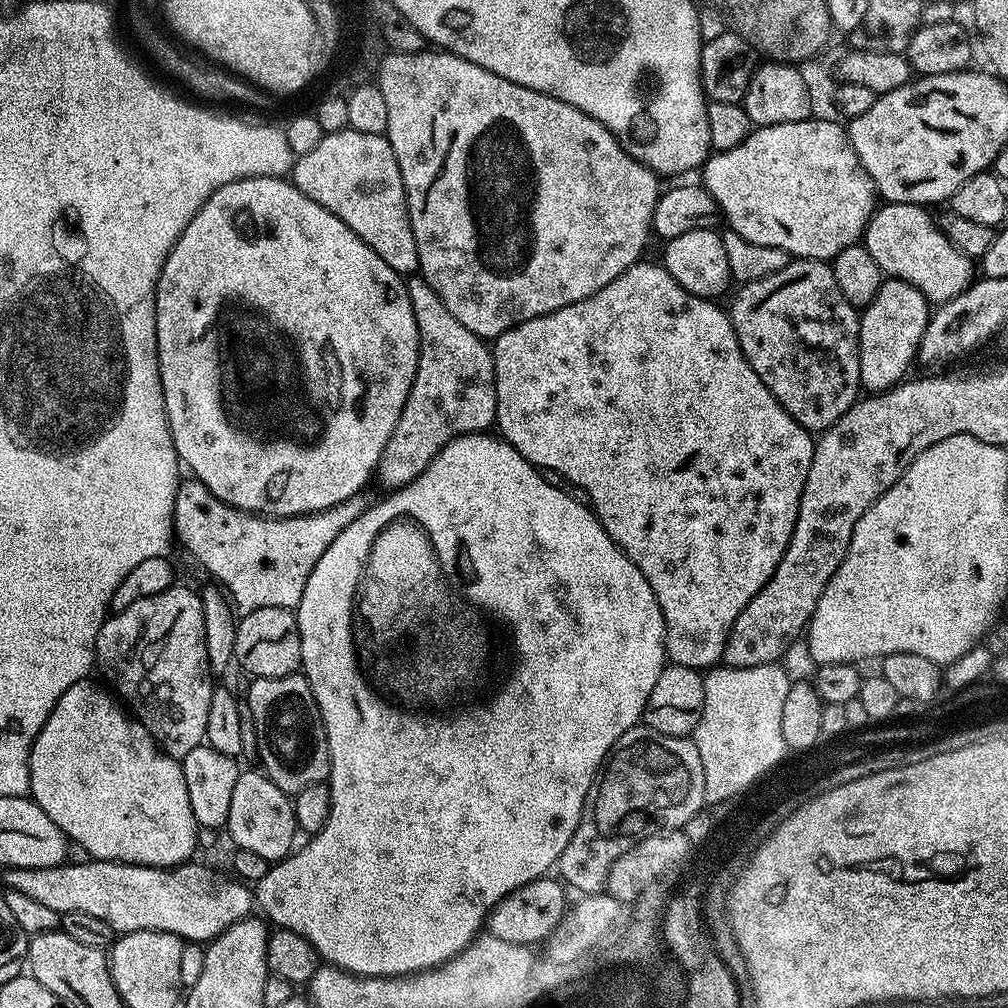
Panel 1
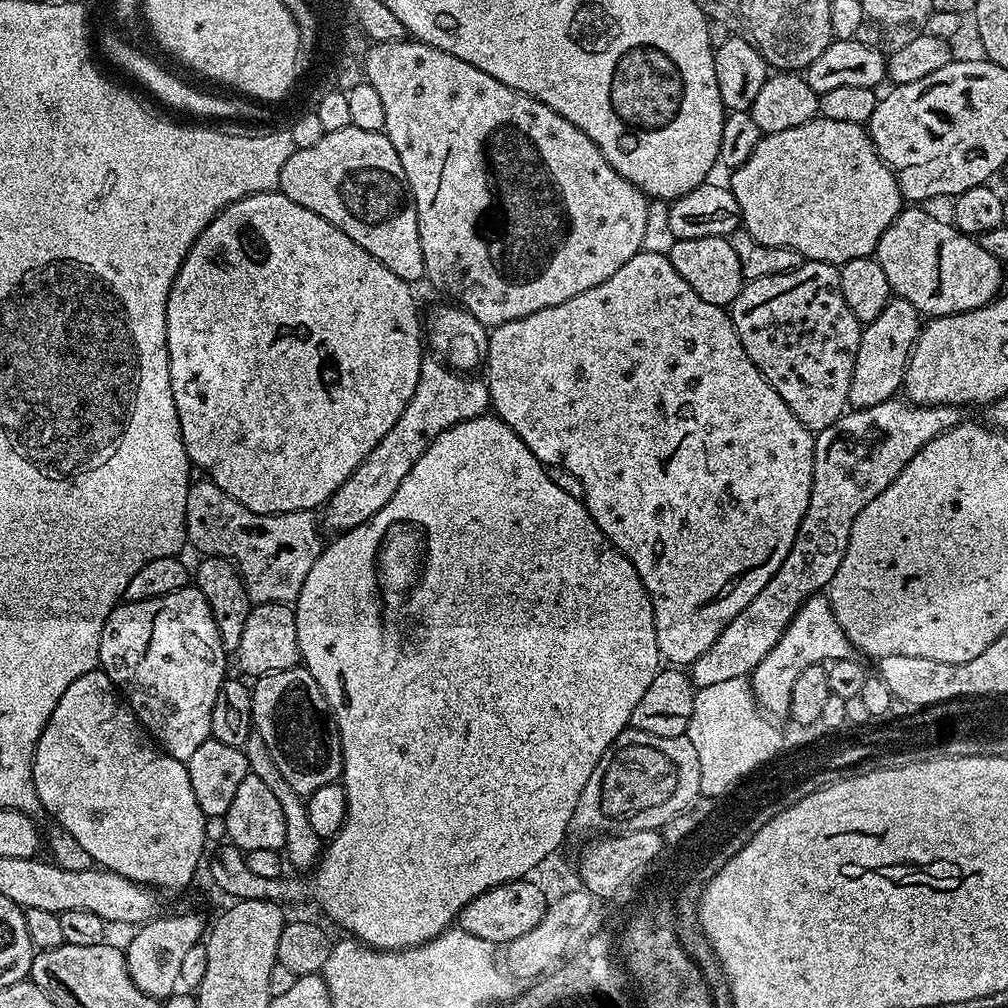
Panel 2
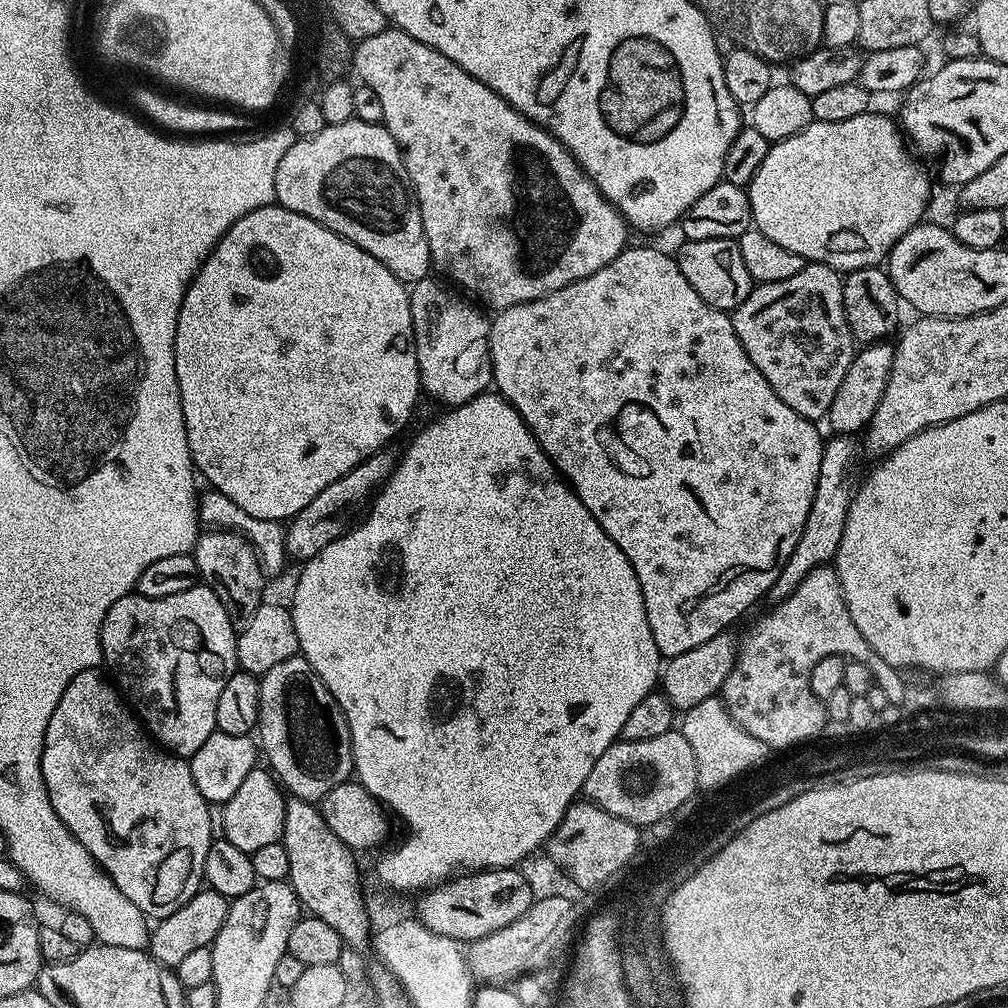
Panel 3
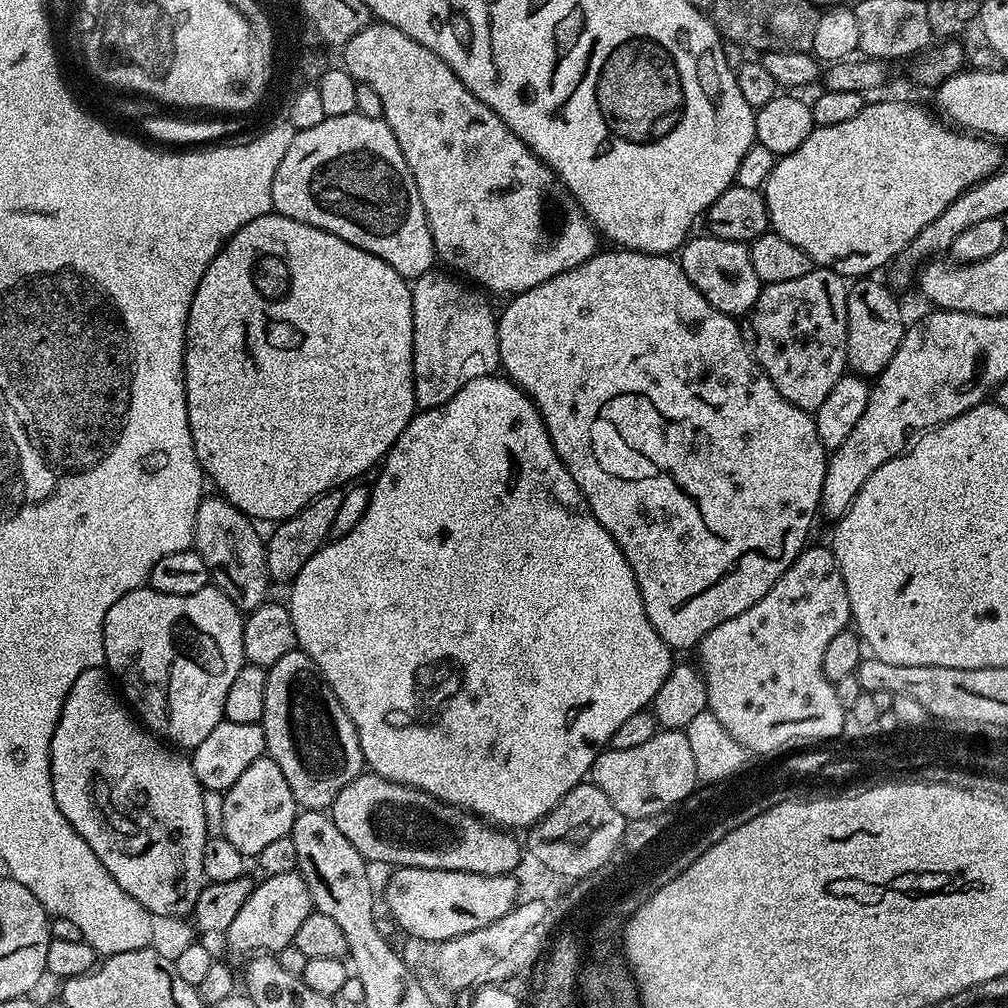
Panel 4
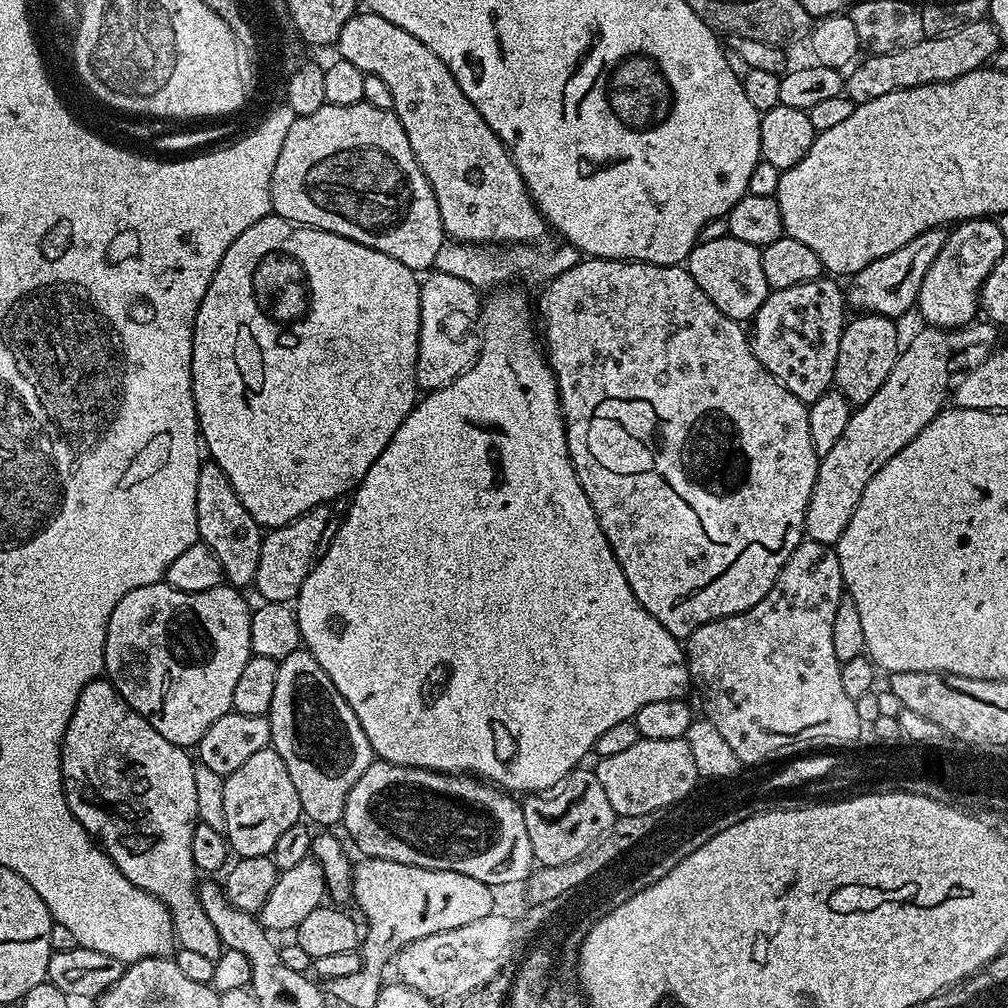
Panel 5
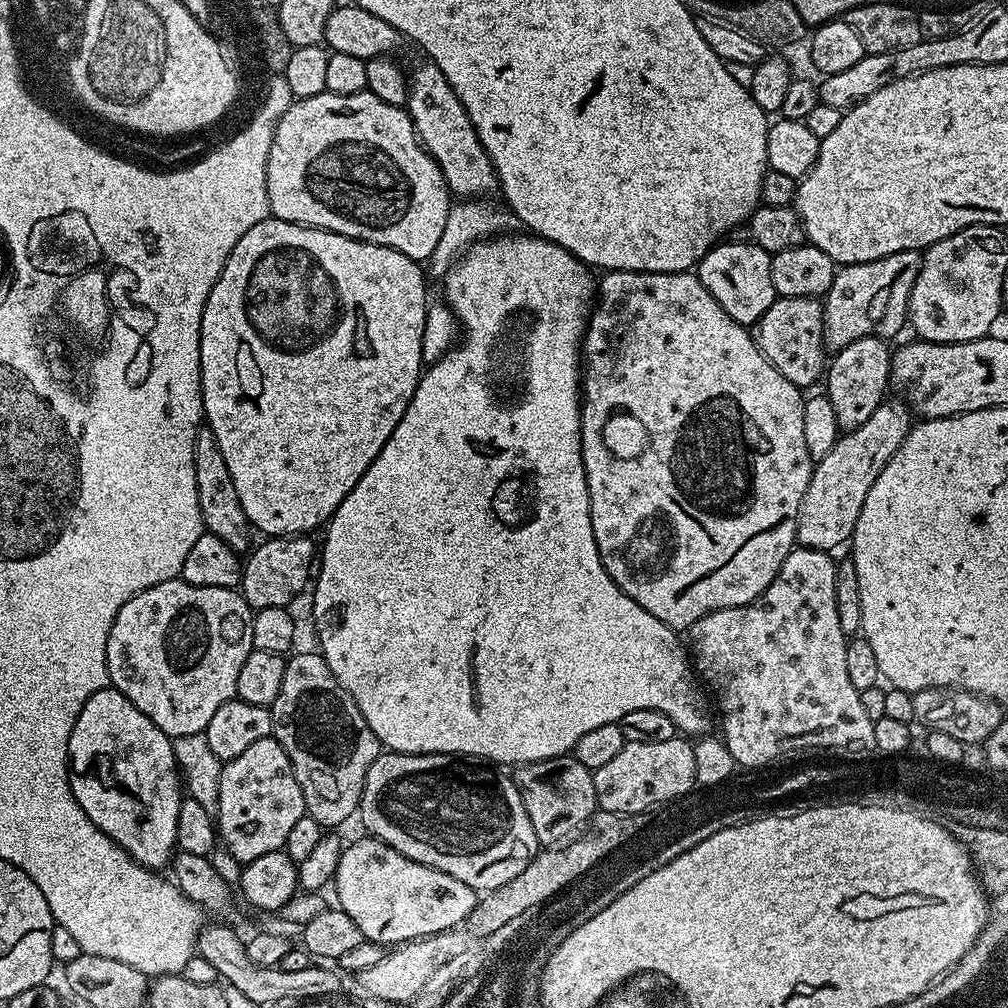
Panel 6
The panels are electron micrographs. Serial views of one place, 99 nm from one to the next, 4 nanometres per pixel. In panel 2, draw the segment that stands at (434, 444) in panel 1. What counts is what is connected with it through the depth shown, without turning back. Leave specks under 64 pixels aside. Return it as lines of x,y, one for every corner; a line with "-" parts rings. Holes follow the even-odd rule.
426,358
420,364
418,374
418,386
414,386
414,394
410,402
406,402
406,410
386,430
382,442
366,454
366,458
338,486
338,490
323,505
322,514
323,527
329,528
332,534
349,532
352,528
362,526
390,498
394,498
394,490
402,486
402,478
410,474
414,462
432,445
434,438
438,438
446,430
450,430
456,424
466,422
470,418
478,418
489,411
490,401
488,398
488,385
483,379
475,380
472,376
466,376
463,371
449,366
443,360
432,360

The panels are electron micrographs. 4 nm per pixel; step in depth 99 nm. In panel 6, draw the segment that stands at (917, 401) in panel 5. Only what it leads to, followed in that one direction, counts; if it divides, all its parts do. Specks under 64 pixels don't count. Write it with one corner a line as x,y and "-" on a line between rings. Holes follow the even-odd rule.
903,399
891,400
880,404
878,410
874,410
874,414
870,414
870,419
864,422
858,430
843,433
840,439
834,442
834,450
830,450
826,458
815,461
810,486
806,486
806,494
798,510
796,544
799,547
813,548
832,554
835,553
834,550
839,544
847,545
851,541
852,531
858,522
858,514
862,514
862,502
866,502
866,494
870,494
870,486
874,486
886,462
894,458
898,446
908,437
908,429
914,424
914,416
907,403

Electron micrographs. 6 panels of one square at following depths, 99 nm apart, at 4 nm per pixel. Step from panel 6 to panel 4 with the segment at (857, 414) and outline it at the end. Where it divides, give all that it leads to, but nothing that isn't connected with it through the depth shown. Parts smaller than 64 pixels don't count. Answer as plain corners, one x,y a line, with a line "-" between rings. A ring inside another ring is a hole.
860,278
849,287
848,301
846,302
846,354
848,368
857,376
875,378
880,375
894,358
894,350
902,342
906,331
906,319
893,289
887,283
883,284
876,278

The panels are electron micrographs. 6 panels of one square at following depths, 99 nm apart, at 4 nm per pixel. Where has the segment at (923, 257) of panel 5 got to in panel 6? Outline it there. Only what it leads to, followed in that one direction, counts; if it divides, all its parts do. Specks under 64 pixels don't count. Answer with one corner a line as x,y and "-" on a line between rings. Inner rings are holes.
902,250
898,254
886,254
886,258
878,258
874,262
846,264
837,271
834,282
827,296
823,297
824,305
824,342
829,349
839,350
858,342
867,336
893,338
909,323
908,303
914,282
918,278
918,270
922,256
919,251

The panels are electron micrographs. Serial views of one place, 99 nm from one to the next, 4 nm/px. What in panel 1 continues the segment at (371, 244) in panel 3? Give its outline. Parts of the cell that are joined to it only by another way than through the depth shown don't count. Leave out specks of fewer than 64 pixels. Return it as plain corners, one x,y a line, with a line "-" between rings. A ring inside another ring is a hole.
349,127
340,132
329,132
318,146
314,146
314,150
310,150
310,154
295,157
290,179
298,190
302,190
302,194
306,194
306,198
314,198
318,206
326,206
330,214
342,218
342,222
346,222
346,226
350,226
350,230
354,230
354,234
358,234
358,238
366,242
366,246
370,246
370,250
374,250
386,266
401,274
412,274
419,269
418,246
408,217
408,199
387,135
362,134

